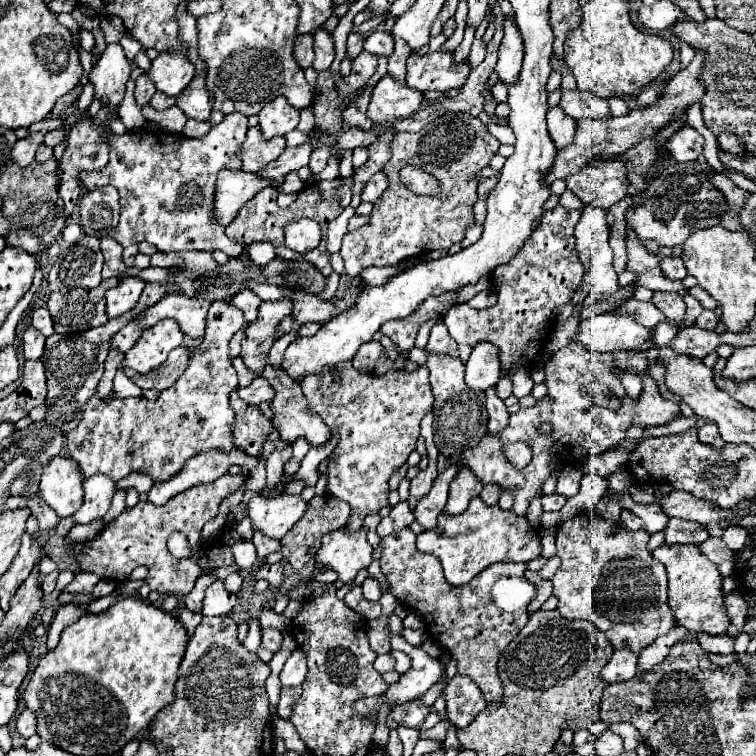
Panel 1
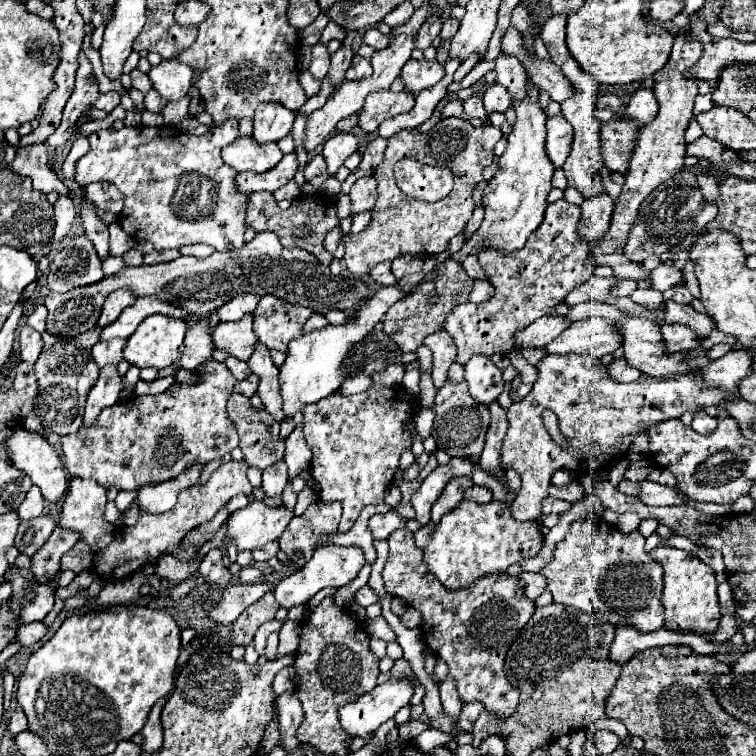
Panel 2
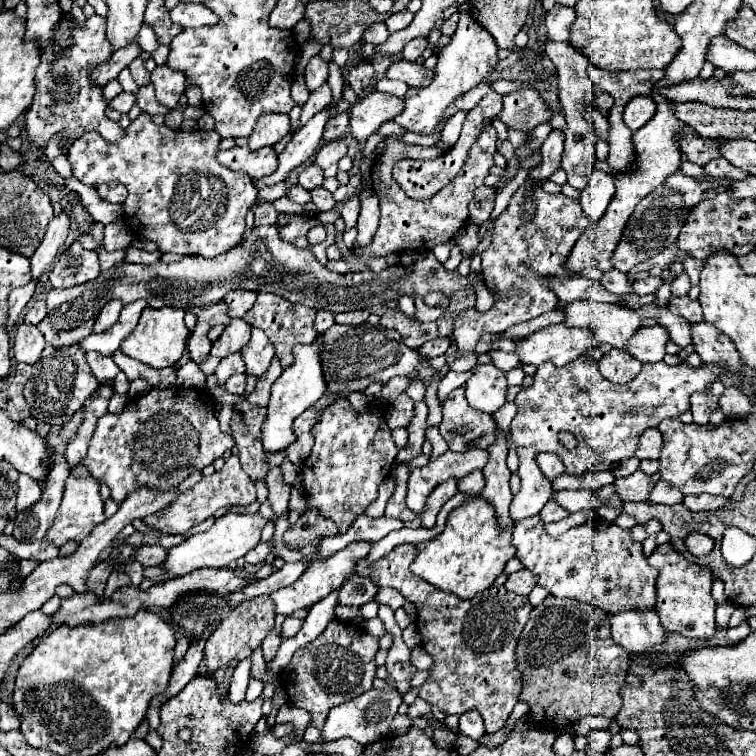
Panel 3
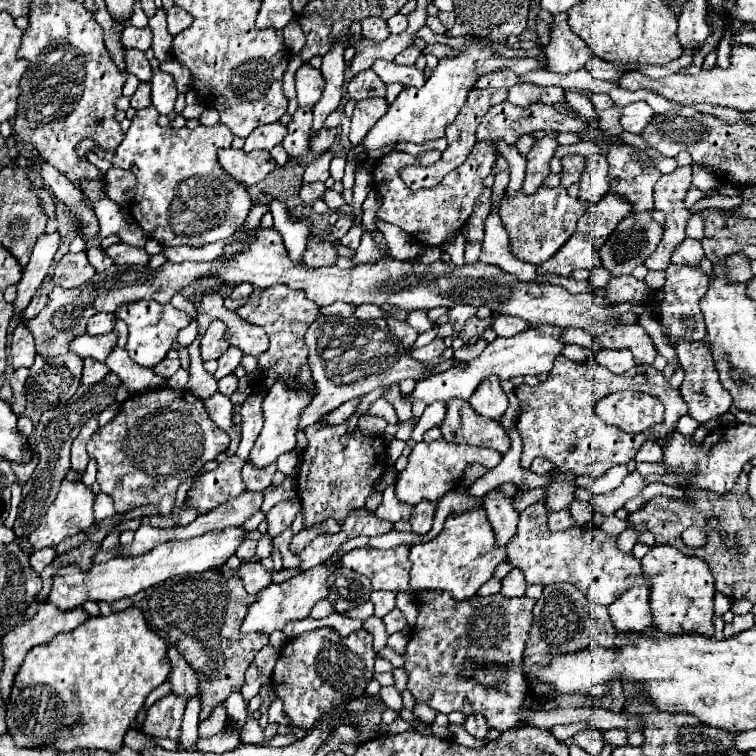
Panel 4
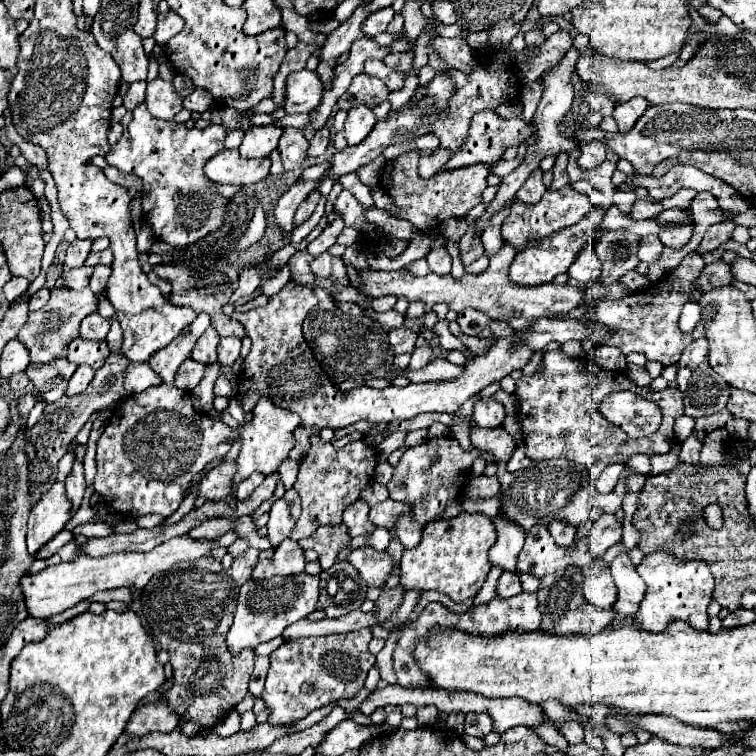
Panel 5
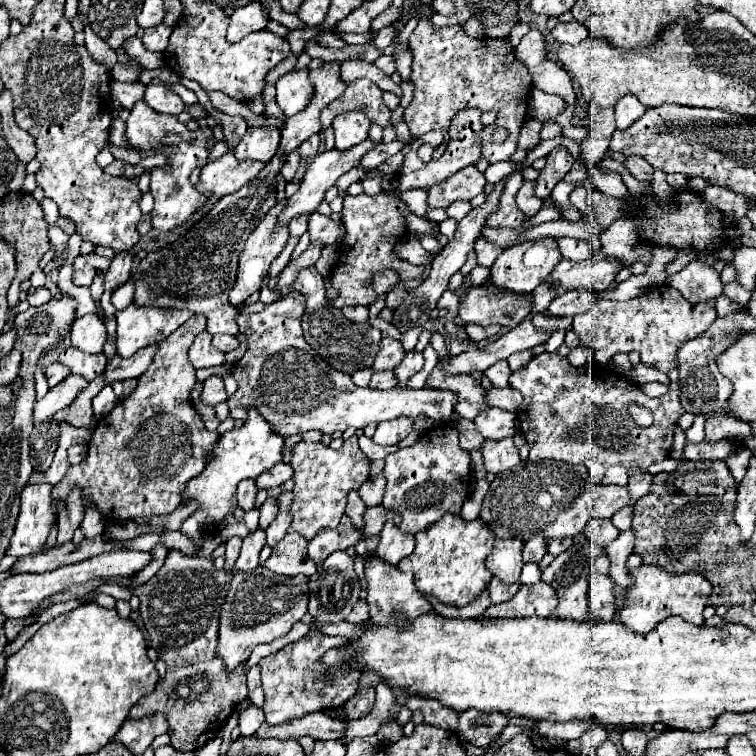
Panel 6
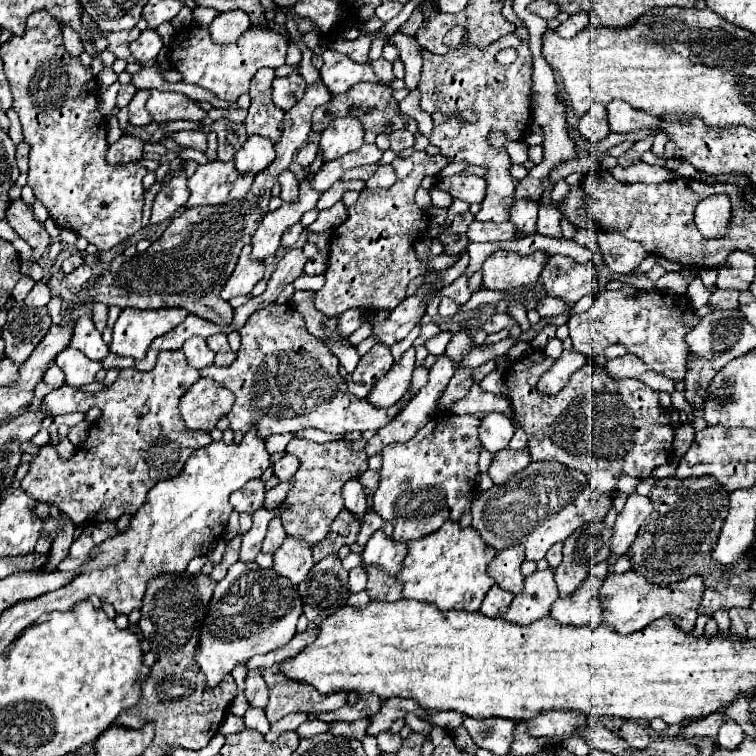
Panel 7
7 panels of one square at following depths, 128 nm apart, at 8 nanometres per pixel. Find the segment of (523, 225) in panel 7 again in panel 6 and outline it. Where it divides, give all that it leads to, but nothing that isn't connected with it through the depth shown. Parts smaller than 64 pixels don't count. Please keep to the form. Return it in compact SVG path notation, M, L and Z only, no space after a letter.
M524 180L522 188L520 188L518 194L516 194L516 204L518 204L518 208L522 210L522 214L526 216L526 222L536 216L536 212L538 212L540 206L542 206L542 200L534 196L534 182Z

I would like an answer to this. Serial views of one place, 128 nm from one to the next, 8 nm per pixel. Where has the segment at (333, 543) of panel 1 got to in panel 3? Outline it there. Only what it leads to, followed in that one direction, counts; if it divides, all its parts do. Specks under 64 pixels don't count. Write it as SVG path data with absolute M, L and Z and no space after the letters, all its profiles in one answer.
M352 542L344 550L338 550L336 554L332 554L326 560L314 560L310 564L310 568L294 584L290 584L286 588L280 588L280 590L276 590L276 592L270 594L270 598L274 602L274 612L282 614L282 616L290 616L290 614L294 614L300 608L310 608L318 600L322 600L324 596L328 596L328 592L338 590L342 586L344 578L348 574L352 574L354 562L360 560L362 556L368 556L368 552L370 552L370 542Z

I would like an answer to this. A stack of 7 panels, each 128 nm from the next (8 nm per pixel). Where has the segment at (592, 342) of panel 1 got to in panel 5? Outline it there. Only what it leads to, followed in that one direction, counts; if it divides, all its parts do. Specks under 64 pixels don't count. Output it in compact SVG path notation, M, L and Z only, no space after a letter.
M286 284L278 294L274 294L266 306L262 308L250 308L248 312L232 312L232 318L238 320L244 328L246 334L252 340L252 348L250 354L244 358L244 368L238 376L238 386L236 386L236 396L240 400L240 406L244 412L250 412L256 406L256 400L260 398L268 398L272 400L276 406L288 410L288 412L296 412L300 416L300 426L302 428L332 428L332 430L342 430L348 428L360 420L370 422L370 424L378 424L378 422L392 422L392 420L408 420L414 418L422 412L456 412L468 398L472 398L474 394L478 394L482 388L486 388L492 382L498 382L500 378L508 376L512 370L524 368L526 362L530 360L530 356L534 354L530 348L526 346L518 346L516 350L510 350L510 344L514 340L514 336L508 336L504 340L498 340L486 354L476 356L472 362L466 364L464 374L454 380L454 382L430 382L430 384L408 384L406 388L398 388L398 386L388 386L384 390L378 388L368 388L368 386L360 386L360 388L352 388L352 392L340 392L340 388L336 388L330 380L328 374L320 368L320 364L316 362L316 358L312 356L304 336L302 336L302 322L304 316L314 308L316 304L316 296L308 286L302 284Z

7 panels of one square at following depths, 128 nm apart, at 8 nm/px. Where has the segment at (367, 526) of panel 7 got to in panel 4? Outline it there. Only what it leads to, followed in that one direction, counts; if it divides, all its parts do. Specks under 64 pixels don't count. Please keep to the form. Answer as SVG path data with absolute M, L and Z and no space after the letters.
M386 486L386 490L384 490L384 500L382 500L382 504L376 508L374 514L376 514L378 518L388 520L388 522L398 522L398 520L408 520L412 508L414 508L414 506L404 504L404 502L400 502L400 500L394 496L392 486Z

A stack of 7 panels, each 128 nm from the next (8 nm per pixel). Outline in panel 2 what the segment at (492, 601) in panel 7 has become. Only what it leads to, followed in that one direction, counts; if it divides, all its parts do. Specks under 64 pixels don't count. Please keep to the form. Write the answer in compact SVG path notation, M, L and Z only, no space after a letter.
M520 572L518 574L518 580L522 580L524 584L524 594L530 598L530 600L536 600L544 588L546 588L546 580L542 574L536 574L536 572Z

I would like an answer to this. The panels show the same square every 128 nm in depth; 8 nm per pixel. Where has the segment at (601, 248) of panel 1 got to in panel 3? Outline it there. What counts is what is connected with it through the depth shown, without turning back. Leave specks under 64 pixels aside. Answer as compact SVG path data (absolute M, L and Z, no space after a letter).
M594 168L590 182L586 190L582 190L582 198L580 198L584 214L590 218L590 222L600 220L612 196L614 196L614 176Z

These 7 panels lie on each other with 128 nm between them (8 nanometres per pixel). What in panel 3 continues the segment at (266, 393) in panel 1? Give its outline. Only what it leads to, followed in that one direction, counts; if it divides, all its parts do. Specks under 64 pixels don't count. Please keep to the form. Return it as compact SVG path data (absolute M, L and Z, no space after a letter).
M236 374L236 376L230 376L228 382L224 384L226 392L230 394L244 394L244 388L246 388L246 378L244 374Z

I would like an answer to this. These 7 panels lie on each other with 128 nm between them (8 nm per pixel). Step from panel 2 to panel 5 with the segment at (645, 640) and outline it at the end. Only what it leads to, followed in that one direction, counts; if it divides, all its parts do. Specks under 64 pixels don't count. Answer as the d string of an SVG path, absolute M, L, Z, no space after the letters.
M620 552L614 558L614 562L610 564L610 574L614 576L614 584L618 588L618 600L614 604L614 610L622 616L634 616L636 606L640 604L646 592L646 584L636 574L628 552Z

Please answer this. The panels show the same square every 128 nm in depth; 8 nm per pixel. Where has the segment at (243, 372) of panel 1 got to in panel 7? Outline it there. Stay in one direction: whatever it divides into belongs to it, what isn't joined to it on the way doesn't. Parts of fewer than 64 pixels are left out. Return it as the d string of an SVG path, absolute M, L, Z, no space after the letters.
M214 334L214 336L206 338L206 342L208 342L208 348L214 352L228 352L230 350L226 334Z

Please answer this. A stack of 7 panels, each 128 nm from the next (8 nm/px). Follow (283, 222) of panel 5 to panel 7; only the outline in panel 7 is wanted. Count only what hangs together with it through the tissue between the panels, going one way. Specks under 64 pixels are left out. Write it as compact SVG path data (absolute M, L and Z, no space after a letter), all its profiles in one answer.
M248 244L242 248L240 260L238 260L232 276L228 278L228 282L220 290L220 298L230 300L234 296L250 294L254 284L258 280L262 280L262 276L264 276L264 264L258 260L250 260L250 244Z

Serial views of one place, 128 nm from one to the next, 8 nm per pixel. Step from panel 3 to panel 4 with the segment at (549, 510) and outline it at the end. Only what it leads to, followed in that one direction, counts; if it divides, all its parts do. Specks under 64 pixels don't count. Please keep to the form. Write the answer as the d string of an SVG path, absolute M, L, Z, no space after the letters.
M562 508L560 512L548 512L548 528L552 532L560 532L560 530L568 530L574 528L576 522L570 514L570 508Z

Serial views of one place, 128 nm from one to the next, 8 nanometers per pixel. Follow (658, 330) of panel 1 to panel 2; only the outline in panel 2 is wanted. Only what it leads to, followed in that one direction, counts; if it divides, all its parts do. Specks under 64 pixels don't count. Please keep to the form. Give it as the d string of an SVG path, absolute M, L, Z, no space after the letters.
M636 288L636 290L632 292L632 300L638 302L638 304L644 304L644 306L648 306L648 304L658 306L658 304L664 304L664 294L656 292L656 290L650 290L650 288L648 288L648 290Z

